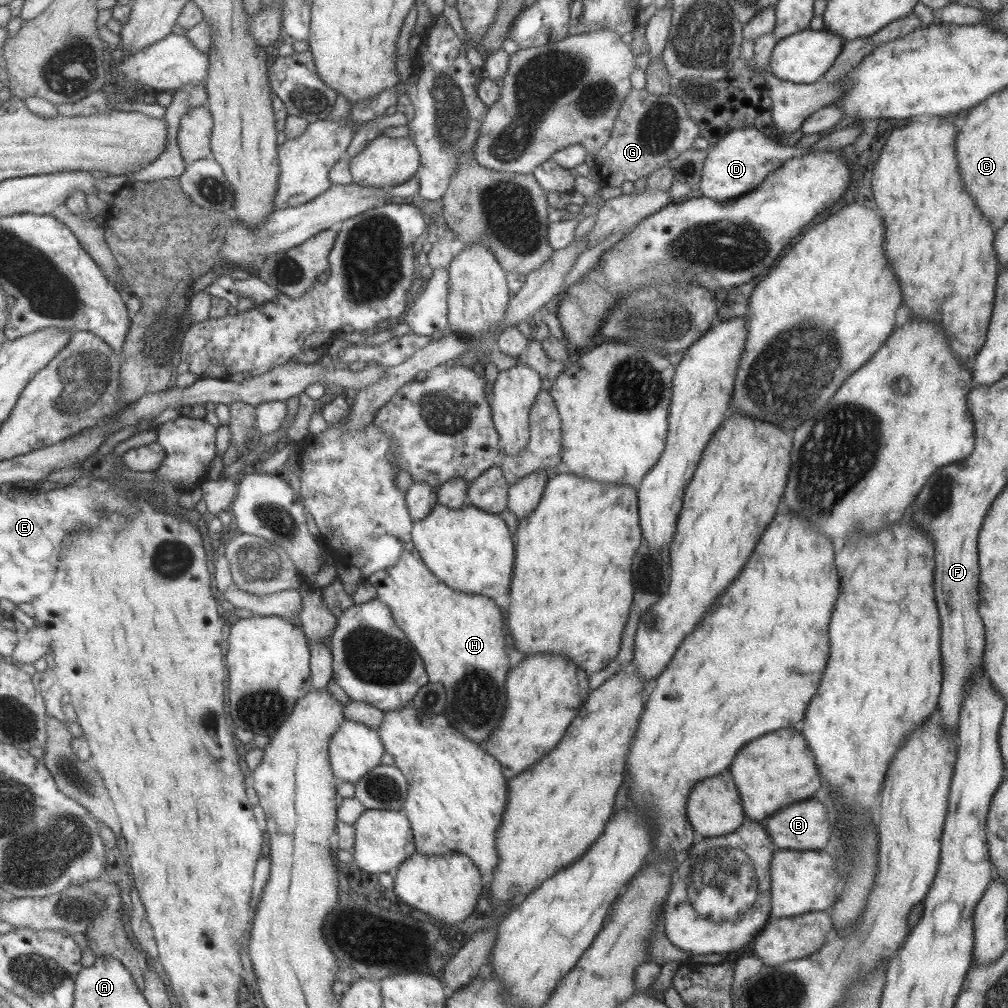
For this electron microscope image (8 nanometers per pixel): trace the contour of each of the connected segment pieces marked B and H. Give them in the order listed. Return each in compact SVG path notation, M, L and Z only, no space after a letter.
M817 800L791 803L763 822L771 842L777 848L791 850L819 850L829 838L827 810Z
M411 540L403 545L399 560L394 566L373 573L365 580L375 588L377 600L387 605L393 622L421 657L428 680L439 683L445 689L447 697L443 715L450 726L467 740L482 745L492 730L497 728L506 706L505 676L510 668L508 654L505 652L500 601L480 594L457 592L443 585L443 582L439 582L425 567Z

